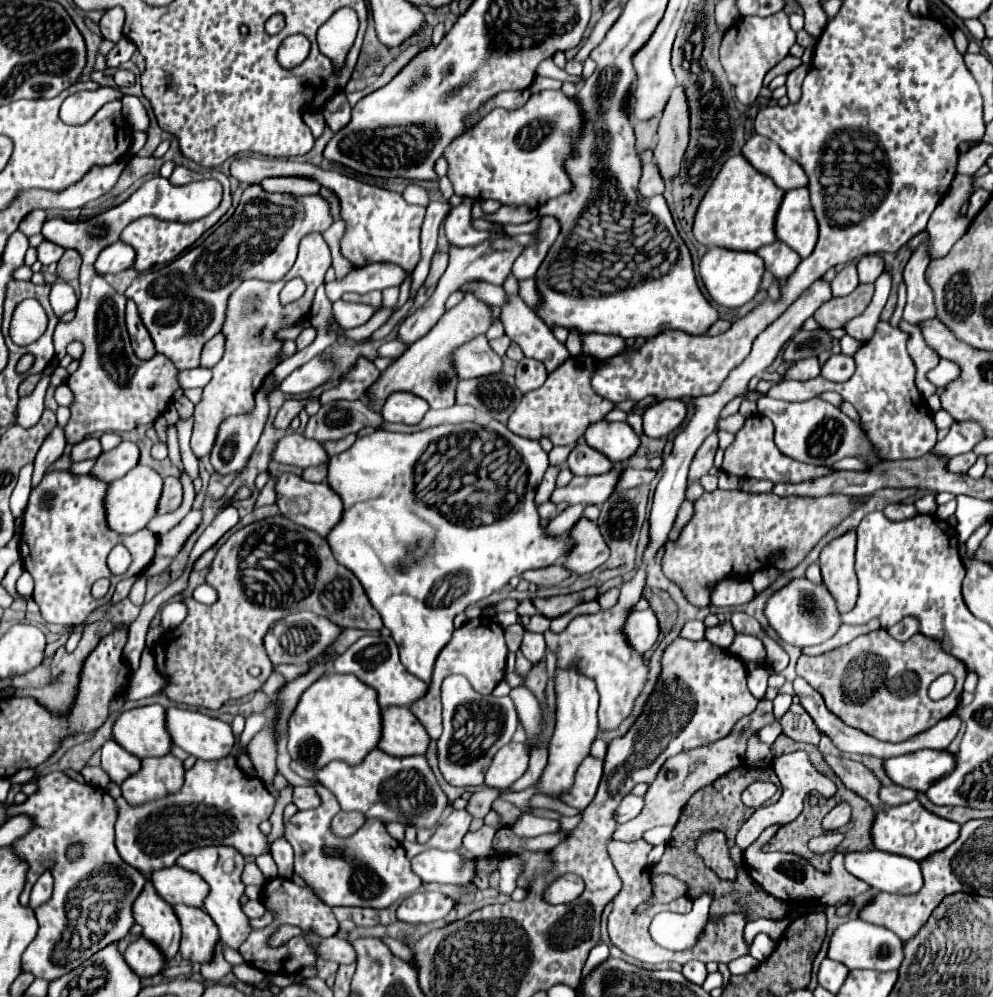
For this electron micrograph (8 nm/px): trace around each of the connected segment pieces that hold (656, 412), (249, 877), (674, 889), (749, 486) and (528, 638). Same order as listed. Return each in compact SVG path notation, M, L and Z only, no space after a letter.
M664 399L650 405L642 415L642 431L652 439L666 437L686 417L686 405L680 399Z
M246 863L244 873L242 873L242 883L244 885L264 885L264 875L260 873L260 869L256 867L256 863Z
M668 874L656 875L652 877L652 887L654 887L654 897L660 903L670 903L678 897L684 897L688 893L688 885Z
M746 479L742 485L742 491L748 493L769 493L772 492L774 484L770 481L758 481L758 479Z
M524 633L520 651L524 653L524 657L526 657L532 665L536 665L536 663L544 657L544 653L546 653L544 635L540 635L540 633Z

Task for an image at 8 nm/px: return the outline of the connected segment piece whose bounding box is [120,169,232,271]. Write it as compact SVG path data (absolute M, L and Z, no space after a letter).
M212 169L210 175L212 175L212 179L220 181L222 187L224 187L224 197L222 197L220 207L218 207L216 211L212 211L210 215L206 215L206 217L202 217L202 219L198 219L198 221L192 221L192 223L172 223L172 221L162 221L162 219L156 219L156 217L148 215L148 217L136 219L134 223L130 223L130 225L122 231L120 241L128 243L128 245L134 247L134 251L136 251L136 259L134 259L134 269L136 269L136 271L146 271L146 269L150 269L150 267L154 267L154 265L166 265L166 263L174 261L182 251L186 251L188 247L192 247L212 225L216 225L216 223L220 221L220 217L230 209L232 192L228 177L226 177L224 173L220 173L218 169Z

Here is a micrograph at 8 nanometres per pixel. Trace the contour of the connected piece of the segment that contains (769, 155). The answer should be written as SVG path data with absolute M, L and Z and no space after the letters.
M754 133L744 143L742 155L750 161L750 165L754 169L768 175L782 191L790 191L790 189L808 185L808 177L800 169L800 165L796 161L792 161L790 157L786 157L776 143L772 143L770 139L766 139L762 135Z

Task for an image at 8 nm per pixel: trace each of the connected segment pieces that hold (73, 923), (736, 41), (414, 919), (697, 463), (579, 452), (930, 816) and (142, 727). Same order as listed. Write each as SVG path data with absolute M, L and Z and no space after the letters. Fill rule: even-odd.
M50 773L38 779L38 785L40 791L28 797L24 805L8 805L6 817L28 815L34 821L32 829L12 843L16 851L28 859L28 879L20 903L28 905L32 885L52 867L54 891L52 897L36 909L38 935L24 951L22 969L30 971L34 977L54 981L82 965L102 947L120 941L130 931L134 925L132 905L140 895L138 889L144 889L144 875L130 869L116 851L116 803L104 789L76 783L64 773ZM70 845L80 845L82 855L68 859L66 853Z
M776 13L772 17L740 17L738 23L734 23L722 39L720 45L720 63L726 71L728 83L736 89L736 99L744 105L754 103L762 89L764 75L782 61L790 47L796 43L796 33L788 25L786 13Z
M414 893L406 901L402 901L398 909L398 919L412 925L434 923L436 919L446 917L452 907L454 907L454 901L446 895Z
M712 433L712 435L700 445L700 449L696 451L696 455L694 455L694 459L692 459L692 467L690 467L688 481L700 479L702 475L706 475L706 473L710 471L710 467L714 465L716 449L718 449L718 435Z
M580 441L570 451L566 465L574 475L602 475L612 469L612 463L608 461L608 457L604 457L596 449L588 447L584 441Z
M910 801L904 805L884 807L876 811L876 819L872 823L872 843L874 843L874 849L878 851L904 855L914 861L922 861L928 855L948 847L958 837L958 831L960 831L958 823L952 823L934 813L928 813L918 801Z
M162 705L124 711L112 727L112 739L138 759L162 757L172 745L164 727L164 717L166 709Z

